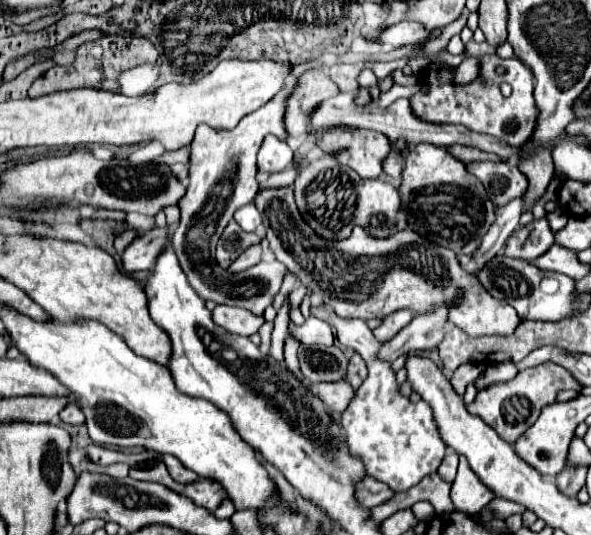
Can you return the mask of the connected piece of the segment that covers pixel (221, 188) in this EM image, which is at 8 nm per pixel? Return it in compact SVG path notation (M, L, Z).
M284 88L278 92L268 104L258 108L256 112L244 116L236 128L232 130L214 130L210 126L198 126L196 136L192 140L190 152L190 182L186 194L180 198L180 224L174 230L170 242L176 250L180 266L192 282L194 290L202 300L212 300L216 304L228 304L246 308L252 314L262 314L266 306L272 304L274 294L280 290L282 276L286 274L286 266L280 262L258 262L256 266L244 272L226 272L218 266L214 252L216 242L222 236L226 224L232 220L234 212L254 200L258 194L256 180L256 154L266 134L274 134L278 138L286 138L286 130L282 126L284 100L292 88Z

